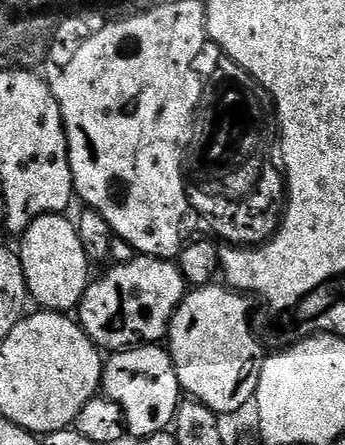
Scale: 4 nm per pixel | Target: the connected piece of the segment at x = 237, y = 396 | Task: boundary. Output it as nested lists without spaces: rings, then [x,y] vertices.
[[[220,282],[196,286],[185,295],[184,301],[176,307],[168,324],[166,347],[174,362],[174,374],[178,374],[181,393],[185,397],[205,404],[217,414],[236,414],[253,403],[258,390],[260,367],[266,355],[261,337],[252,333],[252,320],[248,317],[247,295],[241,294]]]

